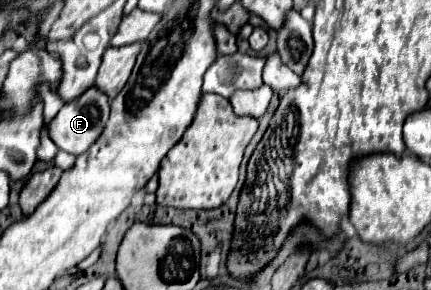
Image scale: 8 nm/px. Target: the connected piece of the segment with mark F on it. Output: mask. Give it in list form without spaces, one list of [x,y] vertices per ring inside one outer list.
[[[90,87],[84,95],[80,95],[76,101],[64,105],[60,109],[60,113],[54,117],[54,121],[48,125],[48,133],[50,139],[56,143],[58,149],[72,153],[72,155],[80,155],[84,151],[90,149],[90,145],[100,137],[106,121],[108,121],[108,113],[110,113],[110,101],[104,93],[100,93],[96,87]]]

